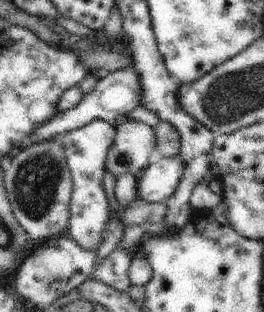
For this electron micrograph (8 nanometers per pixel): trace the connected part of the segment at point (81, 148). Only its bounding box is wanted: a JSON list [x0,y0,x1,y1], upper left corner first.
[61,121,115,252]

